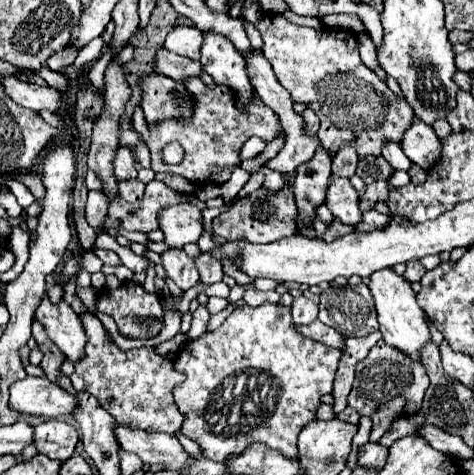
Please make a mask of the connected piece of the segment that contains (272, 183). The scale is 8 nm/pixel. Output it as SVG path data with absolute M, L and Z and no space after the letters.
M261 167L259 171L265 175L265 183L263 183L263 187L273 189L273 191L275 191L275 189L283 189L283 187L287 187L283 175L279 175L277 171L271 171L271 169L267 169L267 167Z

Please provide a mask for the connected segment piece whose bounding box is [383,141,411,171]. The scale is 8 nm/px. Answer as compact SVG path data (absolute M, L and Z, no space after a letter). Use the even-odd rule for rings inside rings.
M387 143L383 147L383 157L395 167L395 169L401 169L401 171L407 171L411 167L411 161L405 157L405 153L401 151L401 147L397 143Z

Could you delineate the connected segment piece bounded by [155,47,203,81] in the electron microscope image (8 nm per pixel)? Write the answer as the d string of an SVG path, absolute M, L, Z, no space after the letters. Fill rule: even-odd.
M163 47L155 53L155 59L157 59L155 61L155 71L161 73L161 75L171 77L175 81L181 81L187 75L199 75L203 71L199 61L175 55L171 51L165 51Z

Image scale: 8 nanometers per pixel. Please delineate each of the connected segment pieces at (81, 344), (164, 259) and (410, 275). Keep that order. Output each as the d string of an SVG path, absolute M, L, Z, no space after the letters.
M45 297L43 303L37 307L35 317L45 325L51 341L65 353L71 363L77 363L85 357L87 333L79 315L69 307L69 303L61 301L59 305L53 305Z
M183 249L163 251L161 253L161 263L167 271L167 277L171 277L185 291L199 281L199 271L195 267L195 261Z
M413 259L411 263L407 263L407 271L403 273L405 281L409 281L409 283L421 281L421 277L423 277L423 275L425 275L425 269L423 269L423 265L421 265L417 259Z

